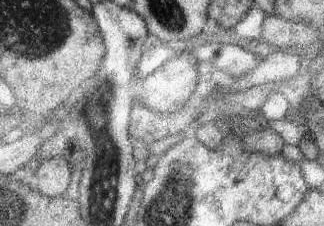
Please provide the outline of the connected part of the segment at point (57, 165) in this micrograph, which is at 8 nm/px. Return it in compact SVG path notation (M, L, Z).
M53 157L41 165L39 192L52 198L65 196L69 189L69 183L71 183L71 167L69 167L67 159Z

